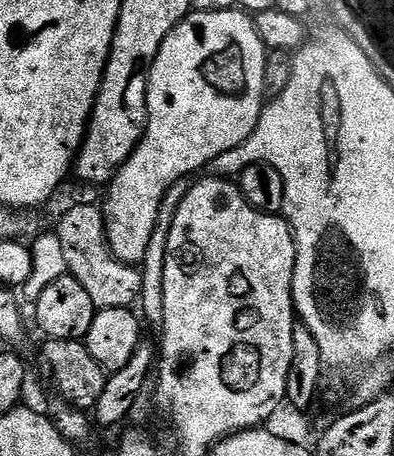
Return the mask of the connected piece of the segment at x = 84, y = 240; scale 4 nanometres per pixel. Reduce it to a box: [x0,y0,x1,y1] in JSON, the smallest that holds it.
[55,205,142,310]

